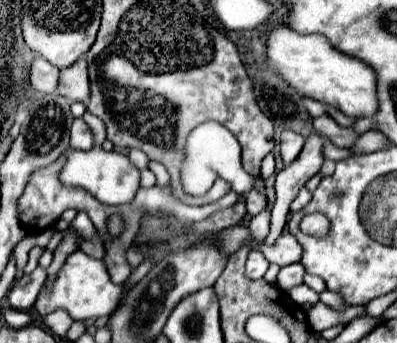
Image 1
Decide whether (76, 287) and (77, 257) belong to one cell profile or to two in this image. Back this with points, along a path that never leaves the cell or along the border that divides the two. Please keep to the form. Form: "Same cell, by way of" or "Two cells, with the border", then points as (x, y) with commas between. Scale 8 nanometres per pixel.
Same cell, by way of (81, 270)

